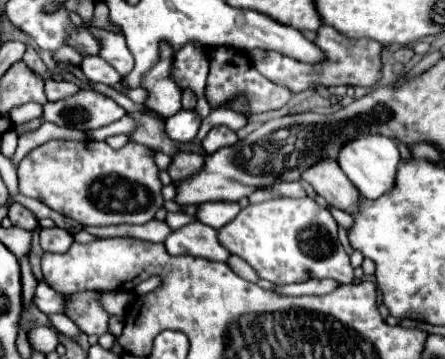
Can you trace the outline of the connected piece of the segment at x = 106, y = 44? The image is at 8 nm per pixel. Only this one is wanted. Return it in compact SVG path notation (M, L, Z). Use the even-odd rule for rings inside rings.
M91 28L95 36L99 36L103 44L103 52L99 52L101 58L105 58L121 76L129 74L133 70L133 56L123 40L123 34L113 34L113 32L99 32L97 28Z

